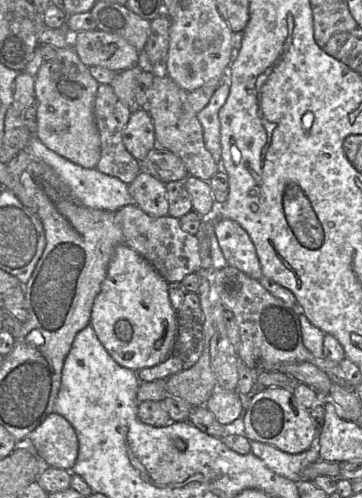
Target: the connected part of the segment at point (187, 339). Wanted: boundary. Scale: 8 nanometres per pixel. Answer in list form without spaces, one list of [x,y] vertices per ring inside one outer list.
[[[187,292],[176,312],[177,338],[170,356],[162,363],[137,372],[141,381],[151,382],[191,368],[204,347],[203,312],[197,293]]]

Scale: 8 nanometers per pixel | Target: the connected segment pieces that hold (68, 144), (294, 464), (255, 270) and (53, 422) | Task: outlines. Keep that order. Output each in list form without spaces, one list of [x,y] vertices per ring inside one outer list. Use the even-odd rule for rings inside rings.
[[[73,45],[58,49],[55,58],[44,62],[35,76],[35,98],[38,101],[38,127],[35,136],[52,151],[85,168],[95,168],[101,157],[100,134],[95,118],[99,85]]]
[[[255,440],[251,441],[251,452],[272,471],[294,482],[301,480],[300,472],[303,468],[320,458],[319,446],[310,447],[301,453],[290,454],[271,444]]]
[[[231,219],[217,220],[214,224],[214,232],[227,264],[250,278],[259,280],[263,274],[248,233]]]
[[[50,413],[27,437],[27,444],[41,459],[43,466],[71,471],[76,463],[79,442],[71,423],[60,414]]]

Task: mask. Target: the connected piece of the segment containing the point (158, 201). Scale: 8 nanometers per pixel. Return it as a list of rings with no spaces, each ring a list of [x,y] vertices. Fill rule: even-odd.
[[[141,171],[128,184],[128,191],[144,212],[153,217],[167,216],[169,203],[167,200],[166,185],[152,175]]]

